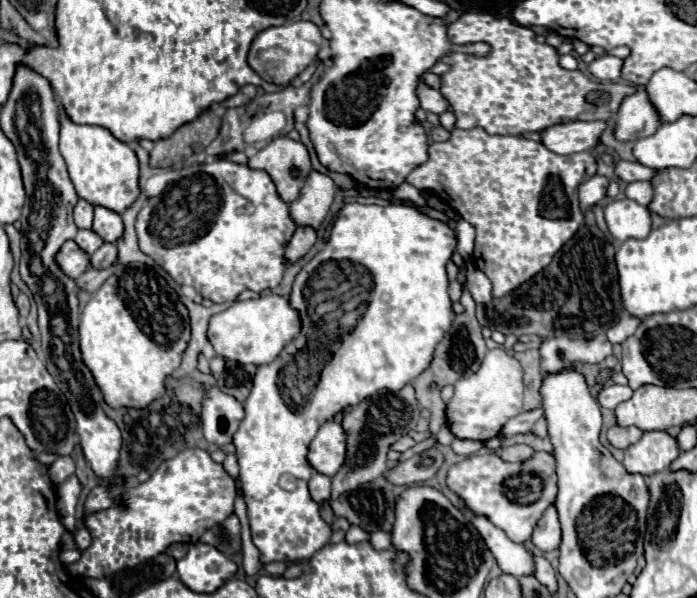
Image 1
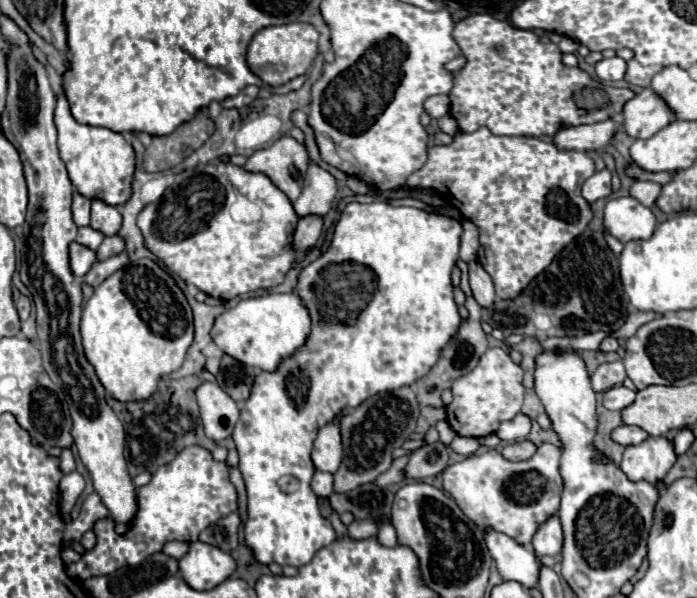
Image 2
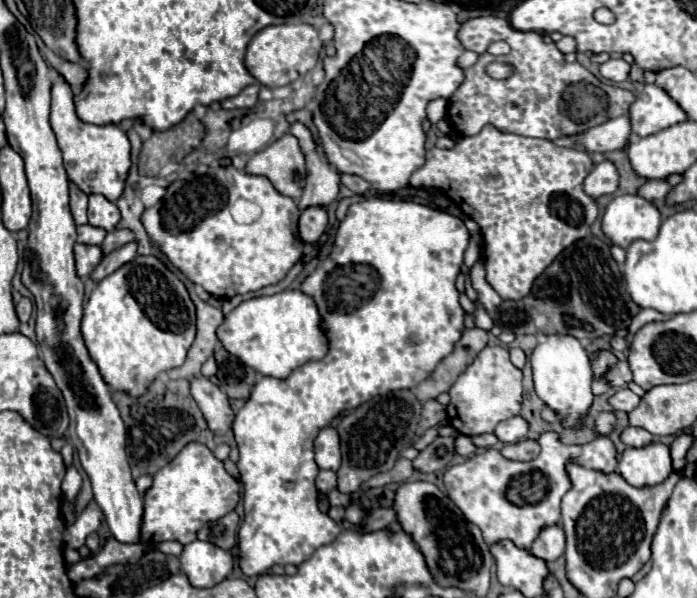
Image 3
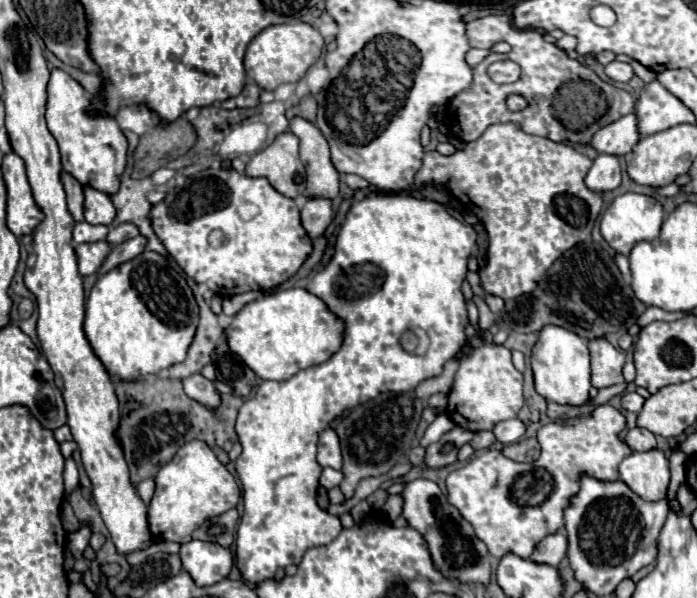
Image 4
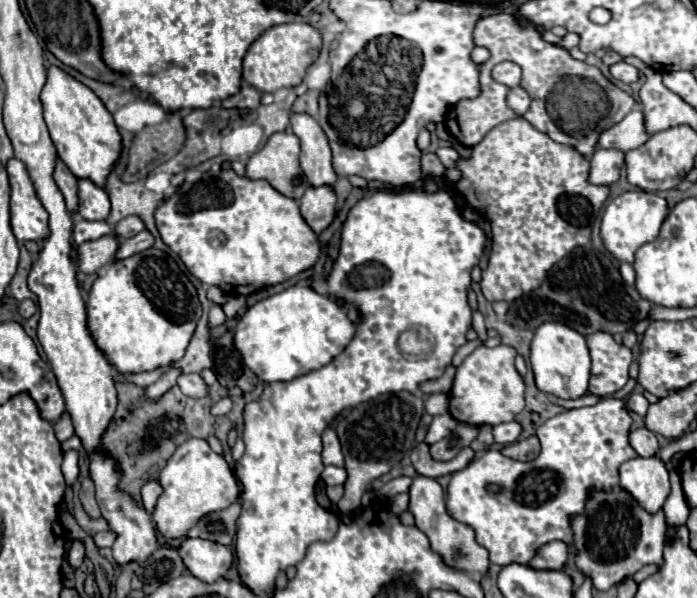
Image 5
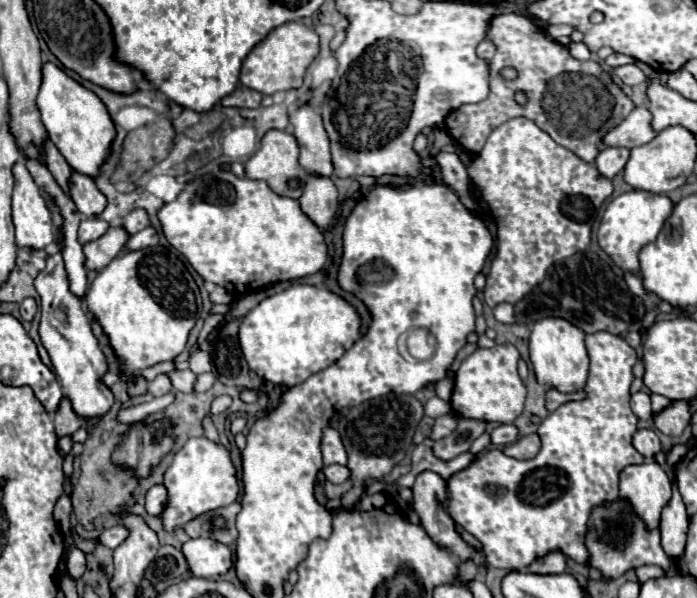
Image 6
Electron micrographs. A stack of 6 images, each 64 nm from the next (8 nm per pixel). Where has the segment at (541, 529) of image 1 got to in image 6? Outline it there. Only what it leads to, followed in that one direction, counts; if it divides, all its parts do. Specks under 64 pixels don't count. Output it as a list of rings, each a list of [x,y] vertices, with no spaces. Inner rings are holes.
[[[552,552],[528,566],[532,574],[562,574],[566,568],[566,558],[560,552]]]

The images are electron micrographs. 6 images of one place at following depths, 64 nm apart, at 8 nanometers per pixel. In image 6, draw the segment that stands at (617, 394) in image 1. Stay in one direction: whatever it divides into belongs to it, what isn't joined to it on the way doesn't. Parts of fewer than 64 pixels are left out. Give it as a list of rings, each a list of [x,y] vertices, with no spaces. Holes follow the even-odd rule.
[[[636,392],[636,394],[632,394],[632,400],[630,400],[630,404],[632,404],[632,412],[640,418],[640,420],[648,420],[650,418],[650,394],[646,394],[646,392]]]

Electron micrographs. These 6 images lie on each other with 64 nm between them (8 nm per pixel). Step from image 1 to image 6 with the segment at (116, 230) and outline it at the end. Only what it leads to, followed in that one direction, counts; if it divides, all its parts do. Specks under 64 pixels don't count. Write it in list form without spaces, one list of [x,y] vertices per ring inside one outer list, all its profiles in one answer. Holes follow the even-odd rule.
[[[72,172],[70,180],[68,180],[68,188],[70,188],[70,196],[72,196],[74,204],[78,206],[78,210],[82,214],[96,216],[106,208],[106,198],[104,198],[104,194],[100,194],[100,190],[96,188],[96,184],[90,176]]]

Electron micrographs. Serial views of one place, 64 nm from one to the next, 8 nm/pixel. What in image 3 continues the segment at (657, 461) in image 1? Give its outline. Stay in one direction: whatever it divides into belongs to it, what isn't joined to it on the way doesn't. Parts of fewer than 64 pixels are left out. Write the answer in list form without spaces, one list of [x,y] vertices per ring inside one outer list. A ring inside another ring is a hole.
[[[652,442],[644,448],[626,448],[618,464],[618,474],[636,488],[662,484],[670,472],[670,448],[660,442]]]

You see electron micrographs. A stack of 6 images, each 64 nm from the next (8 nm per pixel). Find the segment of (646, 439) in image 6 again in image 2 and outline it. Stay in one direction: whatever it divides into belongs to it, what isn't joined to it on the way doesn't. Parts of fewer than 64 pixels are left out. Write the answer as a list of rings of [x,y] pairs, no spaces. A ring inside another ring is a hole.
[[[620,426],[612,432],[612,438],[622,446],[630,446],[630,444],[644,442],[648,438],[648,432],[644,432],[642,428],[636,428],[636,426]]]

